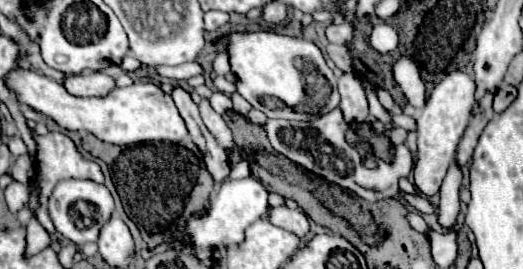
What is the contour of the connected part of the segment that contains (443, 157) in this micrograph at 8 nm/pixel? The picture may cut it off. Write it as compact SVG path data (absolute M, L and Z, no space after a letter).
M452 71L430 93L422 115L418 117L418 161L414 165L414 185L424 195L438 193L446 169L454 161L456 147L472 119L474 109L474 79L464 71Z

